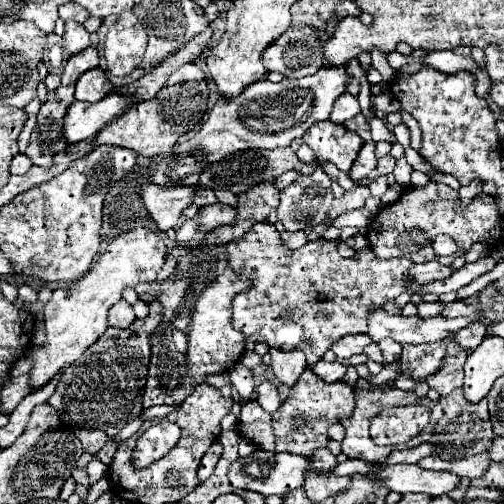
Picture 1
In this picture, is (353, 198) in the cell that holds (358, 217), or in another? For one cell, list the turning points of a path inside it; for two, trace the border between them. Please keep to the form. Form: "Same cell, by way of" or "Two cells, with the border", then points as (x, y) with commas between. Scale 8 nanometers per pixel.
Two cells, with the border (331, 223), (332, 220), (335, 220), (337, 217), (339, 217), (339, 215), (343, 215), (343, 213), (365, 206)

